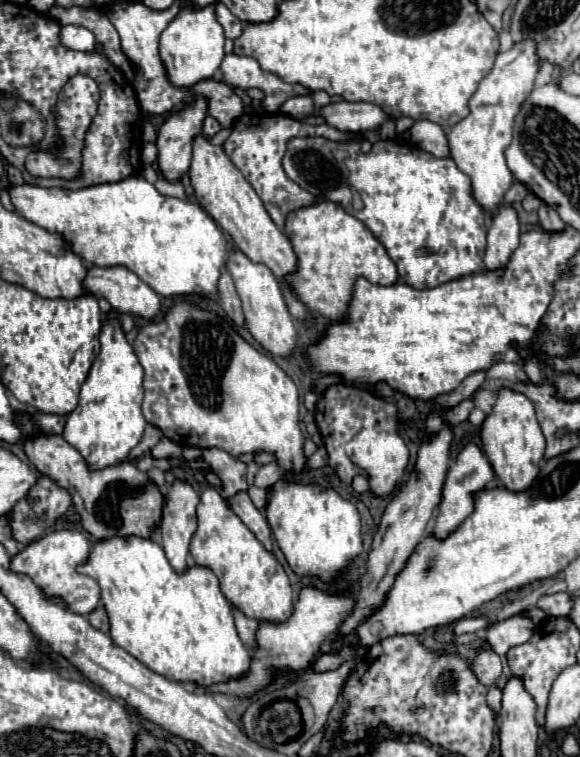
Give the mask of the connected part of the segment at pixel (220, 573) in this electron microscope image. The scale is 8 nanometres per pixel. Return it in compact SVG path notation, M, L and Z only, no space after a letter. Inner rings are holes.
M215 487L203 489L201 503L197 507L197 519L199 525L189 551L195 565L207 567L215 573L221 593L235 609L245 613L245 617L269 623L285 621L293 613L293 597L281 563L269 551L265 551L265 547L243 525L243 521L231 509L227 509Z

